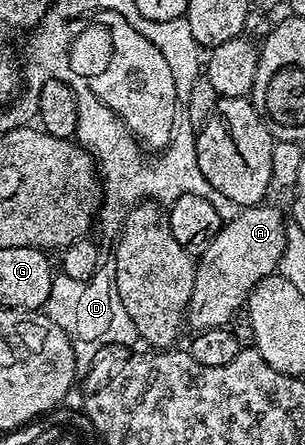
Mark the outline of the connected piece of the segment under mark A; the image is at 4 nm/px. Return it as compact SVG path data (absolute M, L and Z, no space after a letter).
M265 206L238 210L200 252L196 260L197 280L187 312L188 326L193 326L194 332L232 324L234 315L248 304L249 294L257 283L280 268L287 219L281 216L279 208Z

